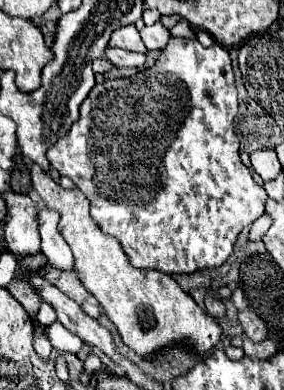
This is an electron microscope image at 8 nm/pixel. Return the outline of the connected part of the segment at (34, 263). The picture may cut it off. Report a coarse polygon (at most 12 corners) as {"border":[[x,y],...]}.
{"border":[[42,255],[24,257],[20,261],[20,273],[36,271],[46,263],[46,257]]}

